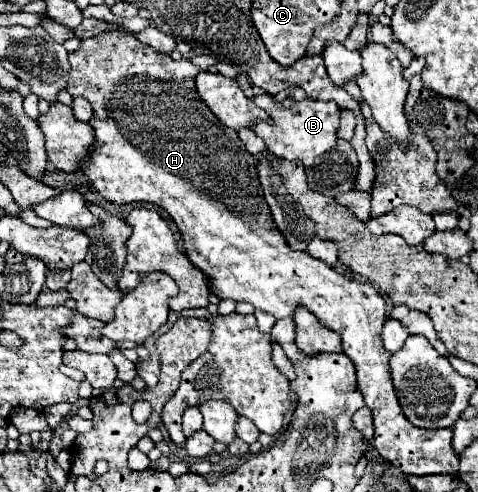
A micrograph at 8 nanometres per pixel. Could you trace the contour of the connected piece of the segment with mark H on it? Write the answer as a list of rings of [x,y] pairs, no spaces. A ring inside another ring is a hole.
[[[106,32],[106,34],[100,34],[100,36],[94,36],[94,38],[88,38],[88,40],[82,40],[80,48],[76,52],[70,54],[70,82],[68,82],[68,92],[72,96],[82,96],[86,98],[92,108],[94,108],[94,116],[92,116],[92,122],[90,126],[94,128],[96,132],[96,142],[92,146],[92,152],[90,152],[90,164],[84,168],[86,176],[92,180],[94,188],[110,202],[114,204],[128,204],[128,202],[152,202],[152,204],[158,204],[162,206],[170,216],[172,220],[176,222],[182,238],[184,238],[184,250],[188,254],[188,258],[192,260],[194,266],[198,266],[200,270],[206,272],[206,276],[210,278],[212,282],[212,294],[216,294],[218,298],[228,298],[228,300],[234,300],[234,302],[248,302],[252,304],[254,308],[274,316],[276,320],[282,320],[282,318],[292,318],[294,316],[294,310],[298,306],[304,306],[306,310],[310,310],[318,322],[330,330],[334,330],[340,338],[342,338],[342,346],[344,346],[344,352],[346,356],[354,362],[356,366],[356,378],[358,378],[358,388],[364,396],[364,402],[366,406],[372,410],[374,414],[374,448],[378,450],[378,454],[390,462],[392,466],[396,466],[402,474],[414,474],[414,476],[426,476],[426,474],[436,474],[436,472],[450,472],[450,474],[456,474],[458,472],[458,454],[454,452],[452,448],[452,428],[444,428],[444,430],[424,430],[424,428],[416,428],[412,426],[406,416],[400,412],[400,404],[398,404],[398,398],[396,398],[396,392],[394,392],[394,386],[392,386],[392,380],[390,380],[390,370],[388,370],[388,350],[384,350],[382,346],[382,324],[386,322],[386,302],[382,298],[382,294],[378,292],[378,288],[374,288],[372,284],[364,284],[364,282],[358,282],[358,280],[350,280],[348,276],[344,274],[338,274],[332,266],[320,262],[318,258],[310,256],[306,250],[300,252],[300,250],[292,250],[288,246],[288,242],[284,240],[284,234],[276,228],[274,220],[272,220],[272,214],[270,214],[270,208],[264,200],[264,192],[262,192],[262,186],[260,186],[260,180],[258,180],[258,172],[256,172],[256,162],[252,158],[252,154],[246,150],[246,146],[242,144],[242,140],[238,138],[236,130],[232,128],[226,128],[224,124],[218,122],[218,118],[210,112],[210,108],[202,102],[202,98],[198,96],[196,92],[196,86],[194,86],[194,78],[196,74],[200,72],[198,66],[194,66],[190,60],[182,58],[180,62],[174,62],[170,56],[162,56],[158,52],[154,52],[150,46],[142,44],[140,40],[136,40],[132,34],[118,34],[118,32]]]

